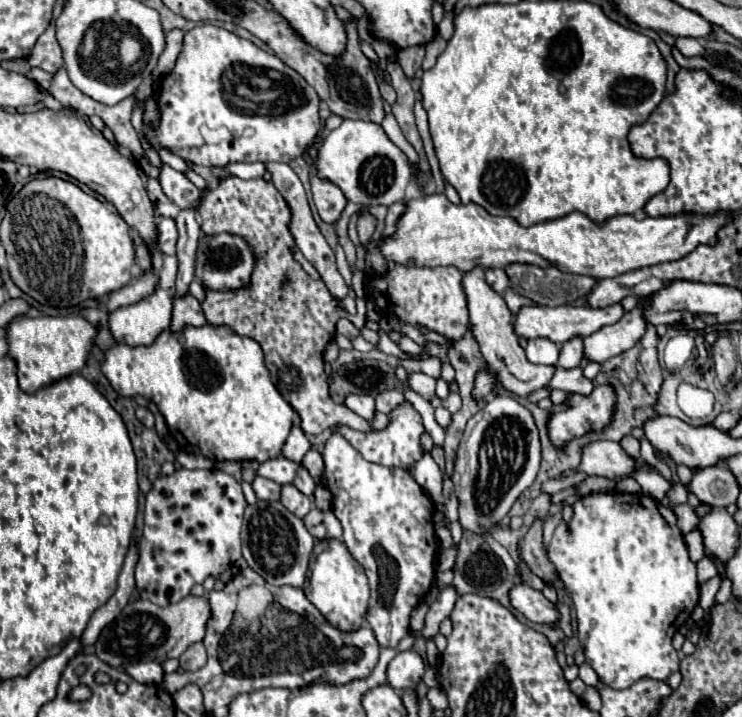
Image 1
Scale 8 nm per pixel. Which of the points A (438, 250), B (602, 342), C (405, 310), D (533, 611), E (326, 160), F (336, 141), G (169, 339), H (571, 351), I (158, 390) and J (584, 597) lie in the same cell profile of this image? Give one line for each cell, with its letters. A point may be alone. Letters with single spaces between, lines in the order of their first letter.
A
B
C
D
E F
G I
H
J

